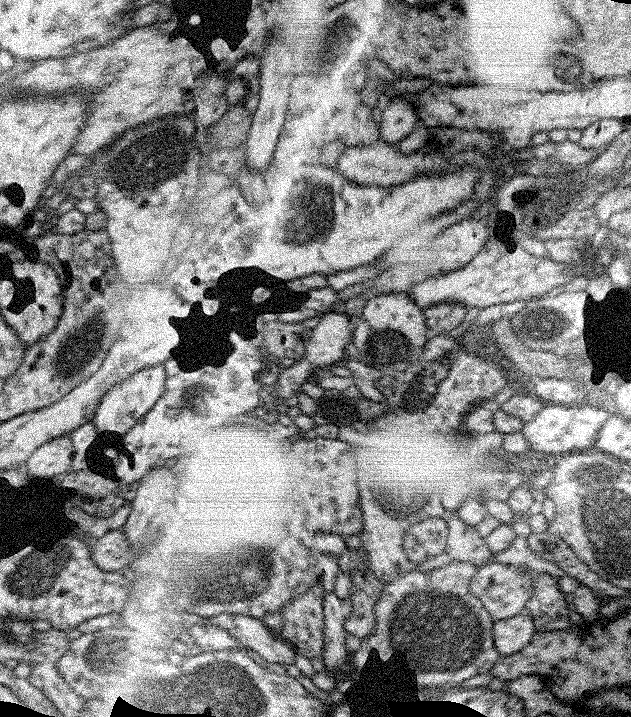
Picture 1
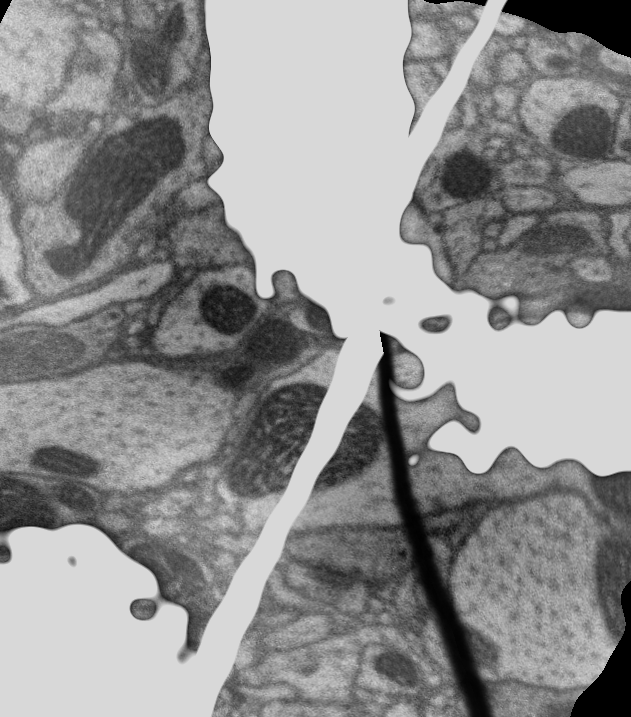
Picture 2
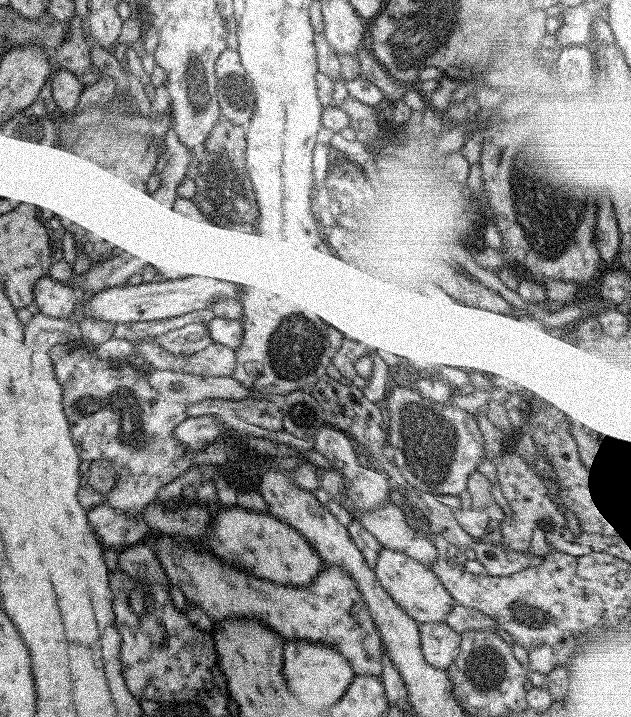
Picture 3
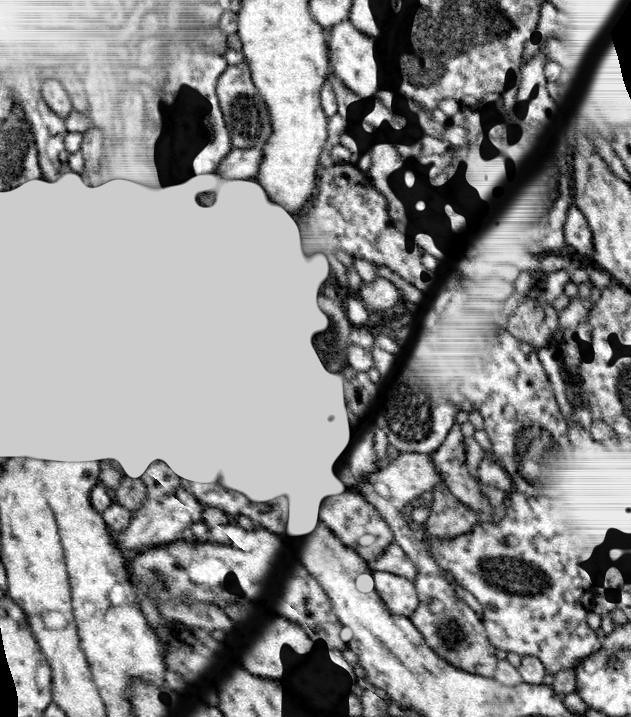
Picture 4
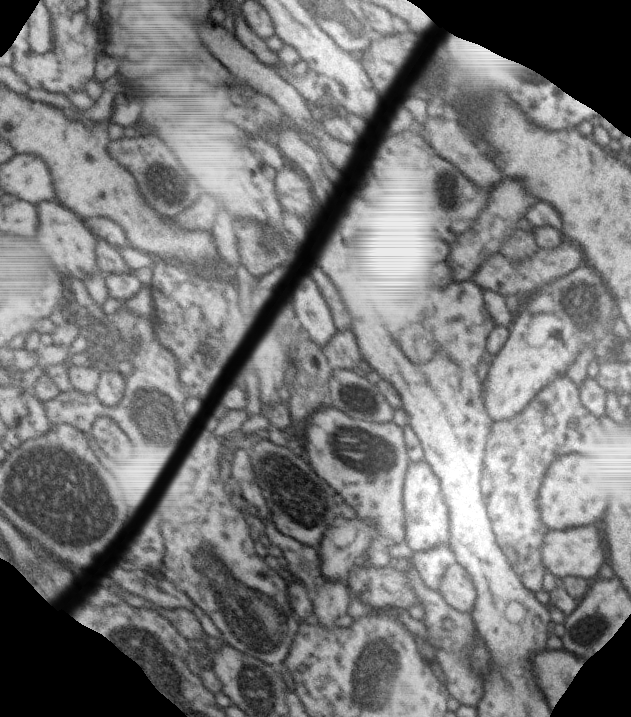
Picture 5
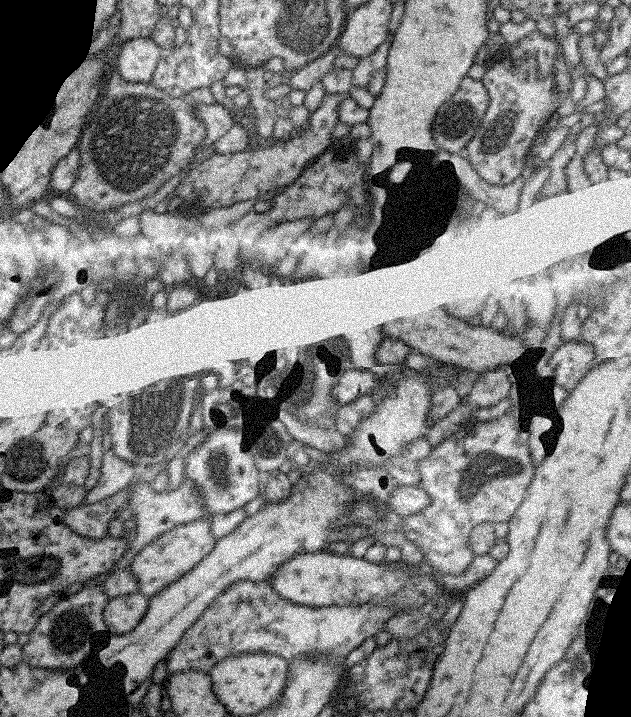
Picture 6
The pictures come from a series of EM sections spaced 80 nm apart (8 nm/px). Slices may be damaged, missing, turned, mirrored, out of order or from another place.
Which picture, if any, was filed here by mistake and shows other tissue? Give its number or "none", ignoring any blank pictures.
2

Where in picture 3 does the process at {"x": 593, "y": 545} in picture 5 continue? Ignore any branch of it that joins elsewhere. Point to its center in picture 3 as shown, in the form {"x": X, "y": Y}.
{"x": 366, "y": 700}

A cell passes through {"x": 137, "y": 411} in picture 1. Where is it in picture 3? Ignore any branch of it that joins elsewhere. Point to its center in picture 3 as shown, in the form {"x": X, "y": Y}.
{"x": 409, "y": 582}

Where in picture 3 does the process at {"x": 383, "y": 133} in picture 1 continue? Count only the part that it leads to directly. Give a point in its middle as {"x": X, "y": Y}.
{"x": 56, "y": 299}

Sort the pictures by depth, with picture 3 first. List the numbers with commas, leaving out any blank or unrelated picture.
3, 6, 4, 5, 1

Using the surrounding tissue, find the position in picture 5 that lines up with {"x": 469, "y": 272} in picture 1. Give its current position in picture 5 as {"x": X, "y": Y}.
{"x": 269, "y": 205}

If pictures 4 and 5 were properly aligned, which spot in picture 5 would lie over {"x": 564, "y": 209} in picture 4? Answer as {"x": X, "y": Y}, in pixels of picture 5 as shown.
{"x": 74, "y": 553}

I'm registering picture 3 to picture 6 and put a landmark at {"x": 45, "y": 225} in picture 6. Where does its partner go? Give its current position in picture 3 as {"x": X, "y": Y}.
{"x": 624, "y": 312}

